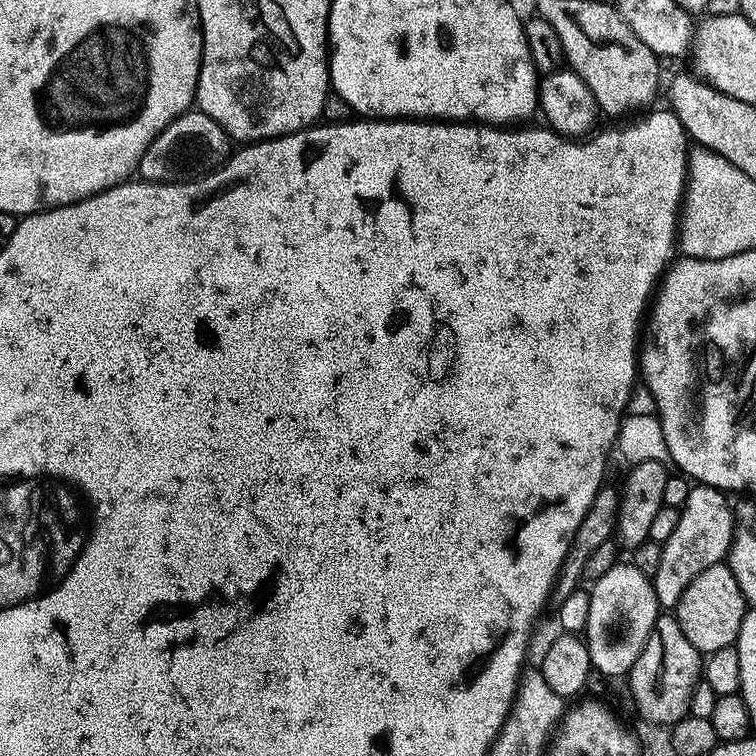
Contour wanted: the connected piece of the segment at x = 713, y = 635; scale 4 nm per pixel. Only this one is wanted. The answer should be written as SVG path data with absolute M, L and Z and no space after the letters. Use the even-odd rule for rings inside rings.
M721 562L702 570L702 574L698 574L698 578L686 586L675 606L674 615L678 626L682 626L682 634L690 638L690 646L694 646L701 654L707 654L735 645L745 611L744 595L742 590L738 590L738 581L734 574L730 574L727 563Z

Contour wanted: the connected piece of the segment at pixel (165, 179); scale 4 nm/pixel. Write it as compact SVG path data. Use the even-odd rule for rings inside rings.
M189 110L166 126L150 142L150 146L142 154L138 176L150 184L182 184L185 180L208 176L224 167L234 151L232 137L210 118L199 110Z

